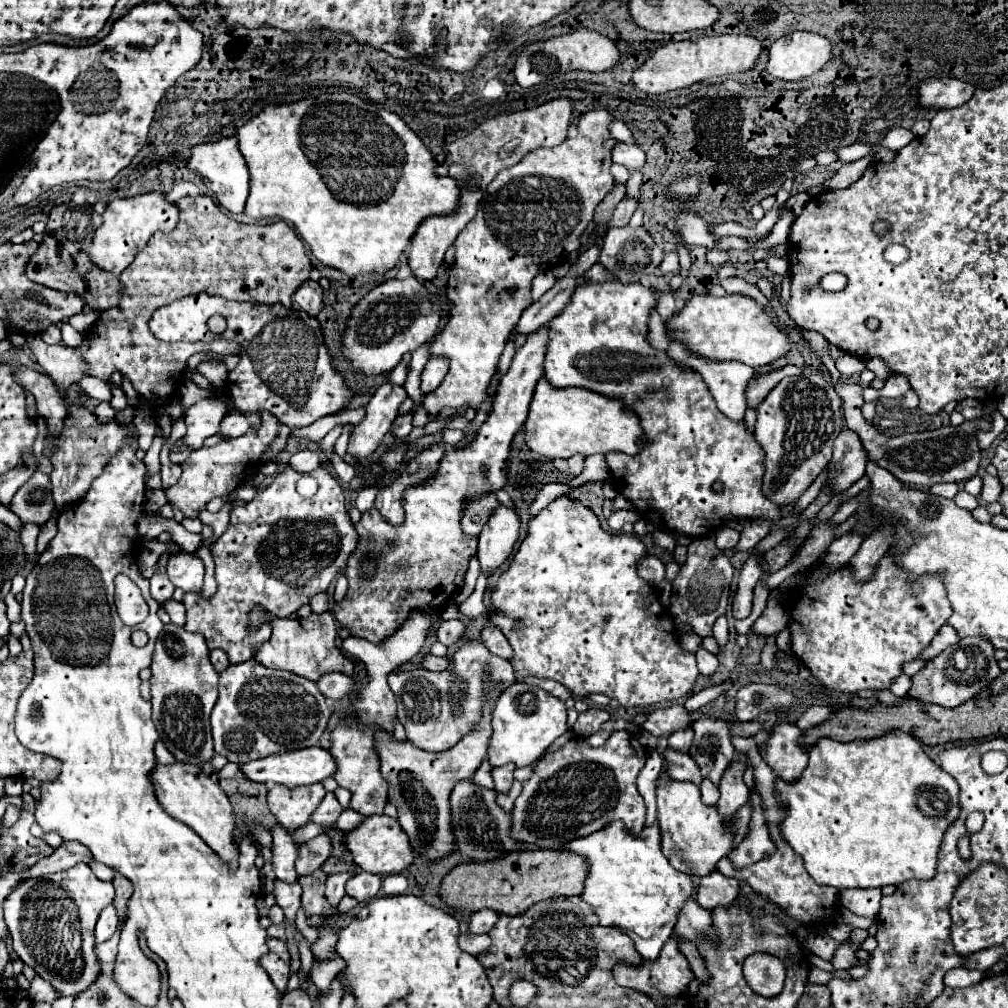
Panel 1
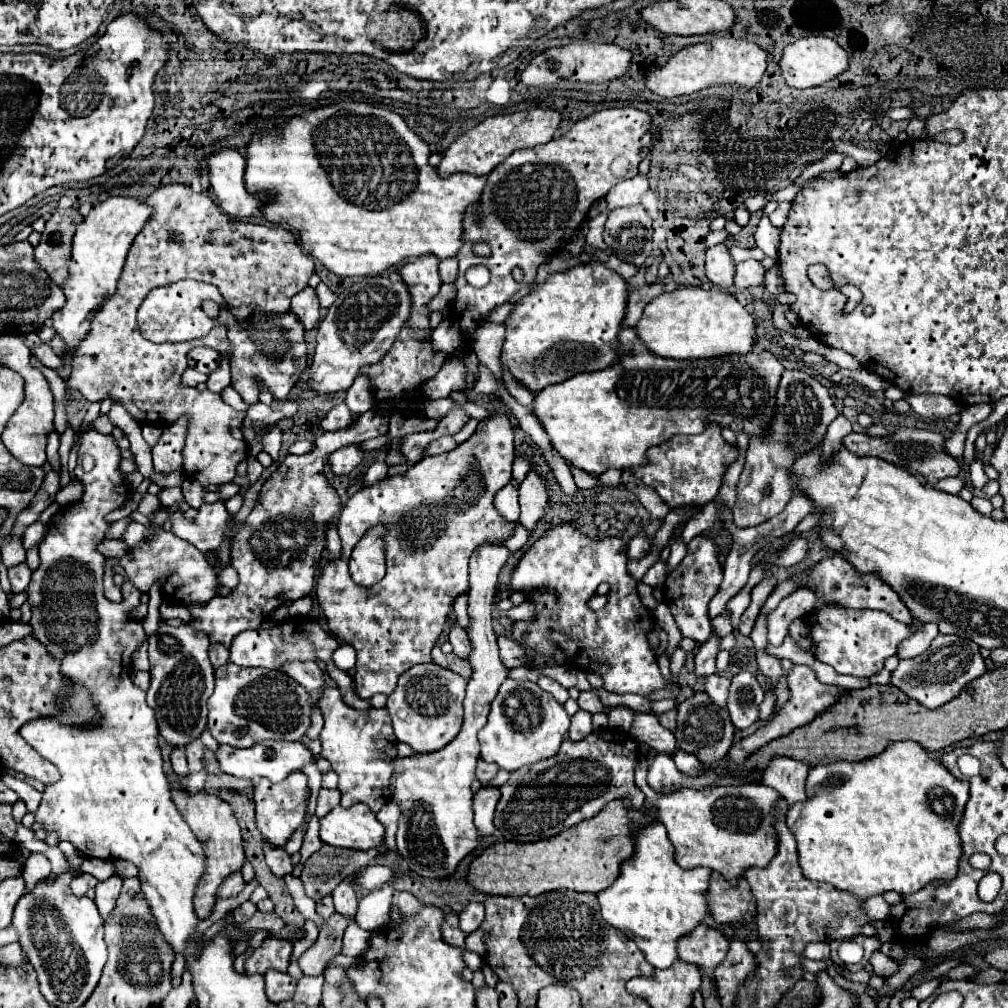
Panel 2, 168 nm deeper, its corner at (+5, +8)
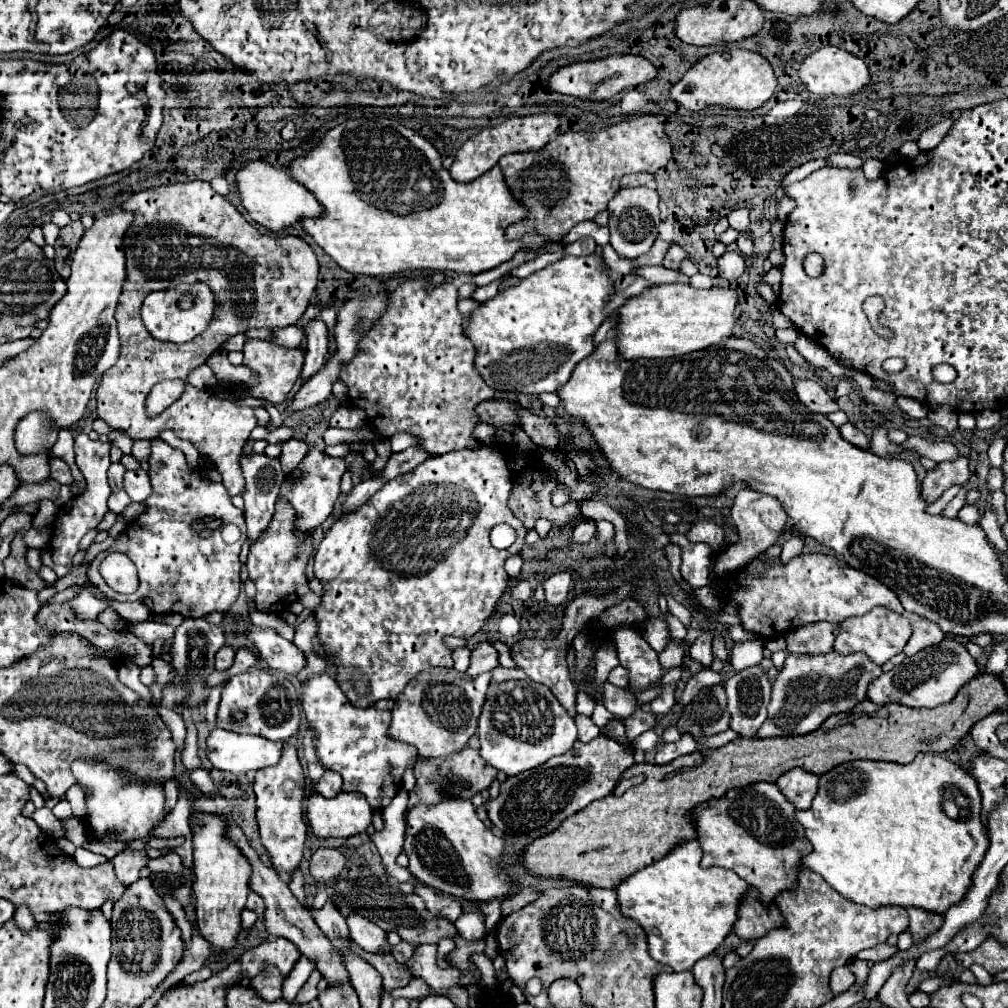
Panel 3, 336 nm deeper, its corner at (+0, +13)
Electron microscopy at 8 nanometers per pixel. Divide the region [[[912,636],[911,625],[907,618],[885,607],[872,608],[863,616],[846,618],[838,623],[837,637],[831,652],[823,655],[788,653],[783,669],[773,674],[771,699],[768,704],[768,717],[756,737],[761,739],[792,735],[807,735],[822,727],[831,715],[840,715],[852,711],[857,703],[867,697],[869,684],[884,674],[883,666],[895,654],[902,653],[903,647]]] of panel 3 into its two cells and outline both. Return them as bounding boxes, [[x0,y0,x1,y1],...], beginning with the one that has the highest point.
[[832,607,912,667],[756,651,884,739]]

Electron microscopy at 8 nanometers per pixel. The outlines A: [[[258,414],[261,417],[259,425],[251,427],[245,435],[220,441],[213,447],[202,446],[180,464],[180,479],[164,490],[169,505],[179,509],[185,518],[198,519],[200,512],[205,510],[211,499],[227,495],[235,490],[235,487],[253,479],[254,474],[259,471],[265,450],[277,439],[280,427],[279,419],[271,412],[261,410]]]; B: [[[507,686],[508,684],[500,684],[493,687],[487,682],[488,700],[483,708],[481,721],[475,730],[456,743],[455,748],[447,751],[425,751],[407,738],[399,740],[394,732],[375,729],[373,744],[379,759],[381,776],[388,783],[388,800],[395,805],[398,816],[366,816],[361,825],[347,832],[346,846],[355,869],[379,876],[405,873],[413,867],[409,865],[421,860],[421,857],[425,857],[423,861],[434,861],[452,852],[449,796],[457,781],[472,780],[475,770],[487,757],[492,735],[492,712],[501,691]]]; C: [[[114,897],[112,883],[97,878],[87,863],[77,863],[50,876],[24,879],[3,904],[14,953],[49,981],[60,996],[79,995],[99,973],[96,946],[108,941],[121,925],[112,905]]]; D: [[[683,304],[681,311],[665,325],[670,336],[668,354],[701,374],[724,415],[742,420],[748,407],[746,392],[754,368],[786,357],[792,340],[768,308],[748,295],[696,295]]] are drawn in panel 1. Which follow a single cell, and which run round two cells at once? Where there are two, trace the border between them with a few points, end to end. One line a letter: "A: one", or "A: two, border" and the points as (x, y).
A: one
B: two, border (397, 818), (402, 830), (408, 836), (417, 859)
C: two, border (111, 904), (105, 906), (100, 911), (96, 920), (93, 930), (93, 941), (96, 945)
D: two, border (670, 338), (679, 340), (690, 350), (707, 358), (722, 361), (739, 360), (753, 368)

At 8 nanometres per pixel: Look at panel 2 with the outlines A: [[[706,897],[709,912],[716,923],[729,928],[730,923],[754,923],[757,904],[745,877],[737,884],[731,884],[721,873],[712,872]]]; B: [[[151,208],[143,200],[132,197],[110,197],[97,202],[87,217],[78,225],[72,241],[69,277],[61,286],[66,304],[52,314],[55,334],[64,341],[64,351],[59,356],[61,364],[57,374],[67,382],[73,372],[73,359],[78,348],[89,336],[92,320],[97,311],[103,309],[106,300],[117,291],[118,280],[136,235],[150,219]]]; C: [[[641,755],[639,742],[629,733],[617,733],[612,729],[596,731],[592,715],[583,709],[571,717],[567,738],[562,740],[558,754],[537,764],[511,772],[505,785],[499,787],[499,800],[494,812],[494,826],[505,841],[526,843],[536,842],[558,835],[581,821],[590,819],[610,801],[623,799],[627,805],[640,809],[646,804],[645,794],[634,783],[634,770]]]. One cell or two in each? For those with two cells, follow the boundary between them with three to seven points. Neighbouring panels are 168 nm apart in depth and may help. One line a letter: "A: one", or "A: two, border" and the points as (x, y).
A: one
B: one
C: two, border (595, 730), (576, 741), (569, 737), (567, 738)

